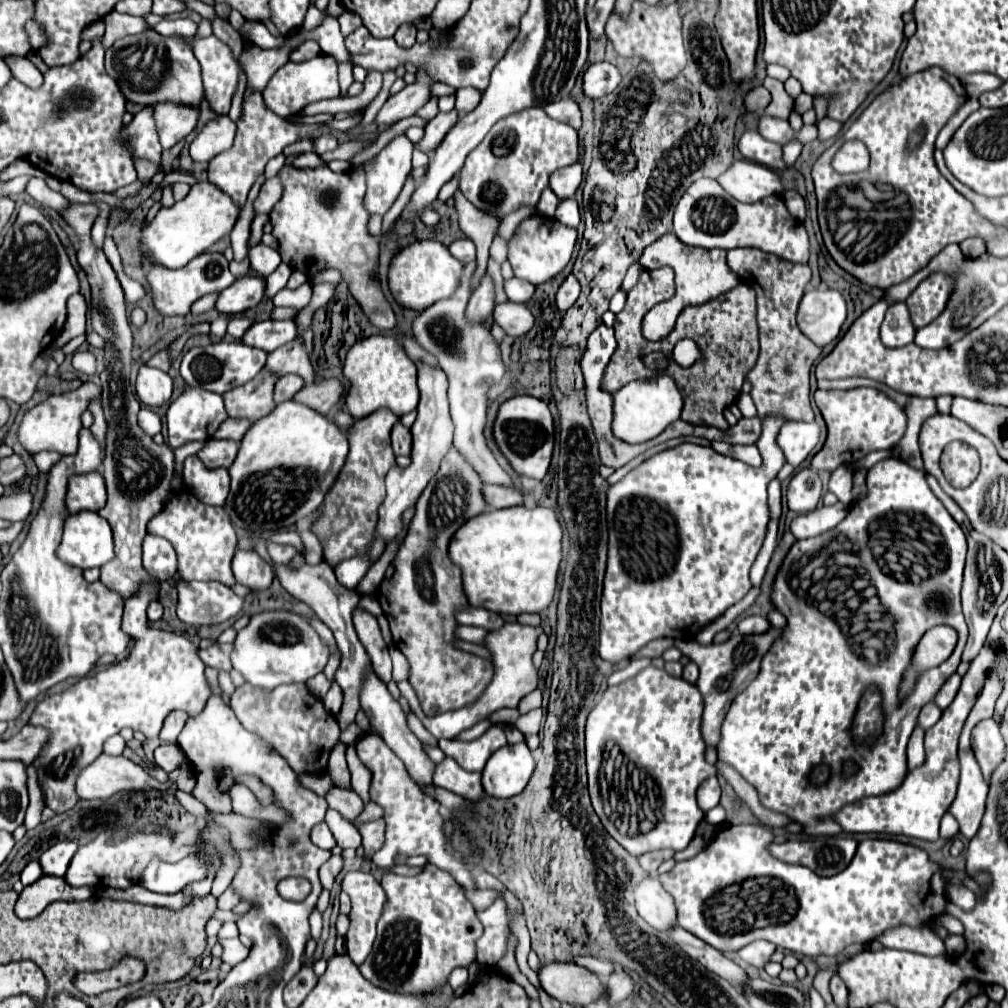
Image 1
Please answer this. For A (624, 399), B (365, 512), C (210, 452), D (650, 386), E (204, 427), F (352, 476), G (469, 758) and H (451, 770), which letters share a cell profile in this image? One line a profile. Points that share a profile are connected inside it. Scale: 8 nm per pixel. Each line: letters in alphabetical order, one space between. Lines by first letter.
A D
B F
C
E
G
H

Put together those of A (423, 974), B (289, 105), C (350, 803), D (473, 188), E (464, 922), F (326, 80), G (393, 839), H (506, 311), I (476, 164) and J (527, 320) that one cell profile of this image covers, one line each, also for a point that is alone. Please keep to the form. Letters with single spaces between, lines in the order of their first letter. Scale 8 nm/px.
A E
B F
C
D I
G
H J

